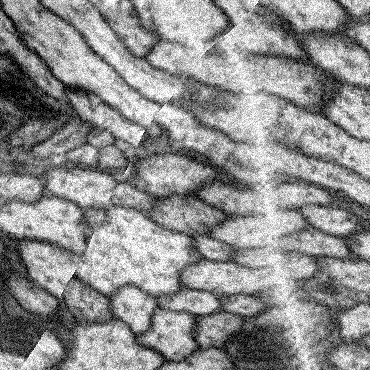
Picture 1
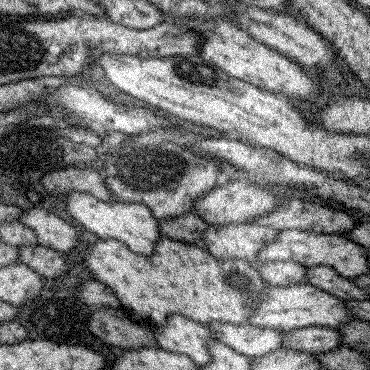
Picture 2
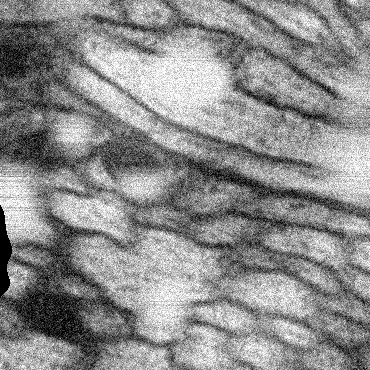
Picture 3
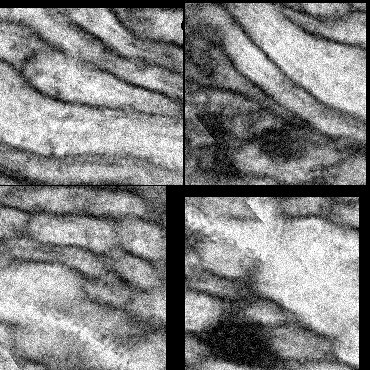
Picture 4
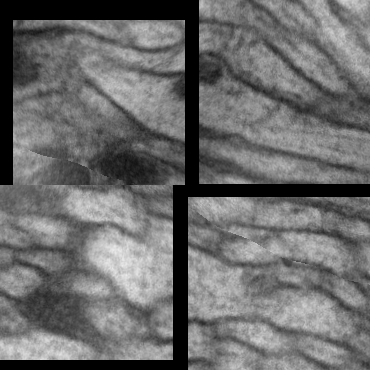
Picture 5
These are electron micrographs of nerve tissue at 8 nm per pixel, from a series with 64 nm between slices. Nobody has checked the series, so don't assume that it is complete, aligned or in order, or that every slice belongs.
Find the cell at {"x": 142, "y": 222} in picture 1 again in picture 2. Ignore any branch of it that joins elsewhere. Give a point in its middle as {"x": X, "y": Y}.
{"x": 193, "y": 283}

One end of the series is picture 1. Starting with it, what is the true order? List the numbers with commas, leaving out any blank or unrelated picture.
1, 4, 3, 5, 2

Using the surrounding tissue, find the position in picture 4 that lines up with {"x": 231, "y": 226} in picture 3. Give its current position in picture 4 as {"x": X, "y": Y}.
{"x": 11, "y": 221}

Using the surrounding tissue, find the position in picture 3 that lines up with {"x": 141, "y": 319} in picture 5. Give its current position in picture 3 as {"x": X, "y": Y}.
{"x": 137, "y": 323}

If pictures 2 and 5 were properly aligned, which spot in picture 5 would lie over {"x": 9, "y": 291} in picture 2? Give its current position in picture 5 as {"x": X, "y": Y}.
{"x": 19, "y": 290}

